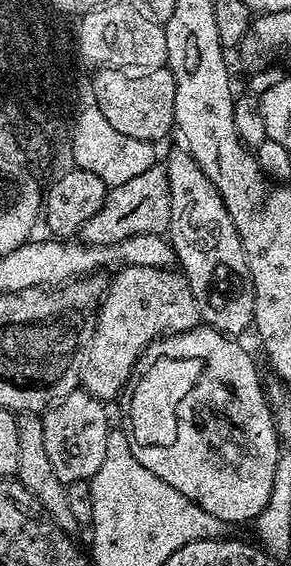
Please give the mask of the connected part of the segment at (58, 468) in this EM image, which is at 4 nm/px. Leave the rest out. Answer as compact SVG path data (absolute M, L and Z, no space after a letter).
M77 389L43 412L46 454L50 456L50 465L54 465L54 473L58 473L58 477L65 485L80 480L90 481L94 473L98 473L98 468L102 465L102 457L106 457L106 437L110 434L108 411L104 407L107 406L101 400L94 398L89 391Z

